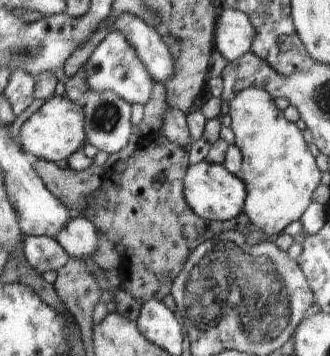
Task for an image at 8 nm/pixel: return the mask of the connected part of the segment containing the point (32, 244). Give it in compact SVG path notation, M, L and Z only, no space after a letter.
M26 235L24 254L27 263L40 274L60 270L70 257L55 238L44 235Z

